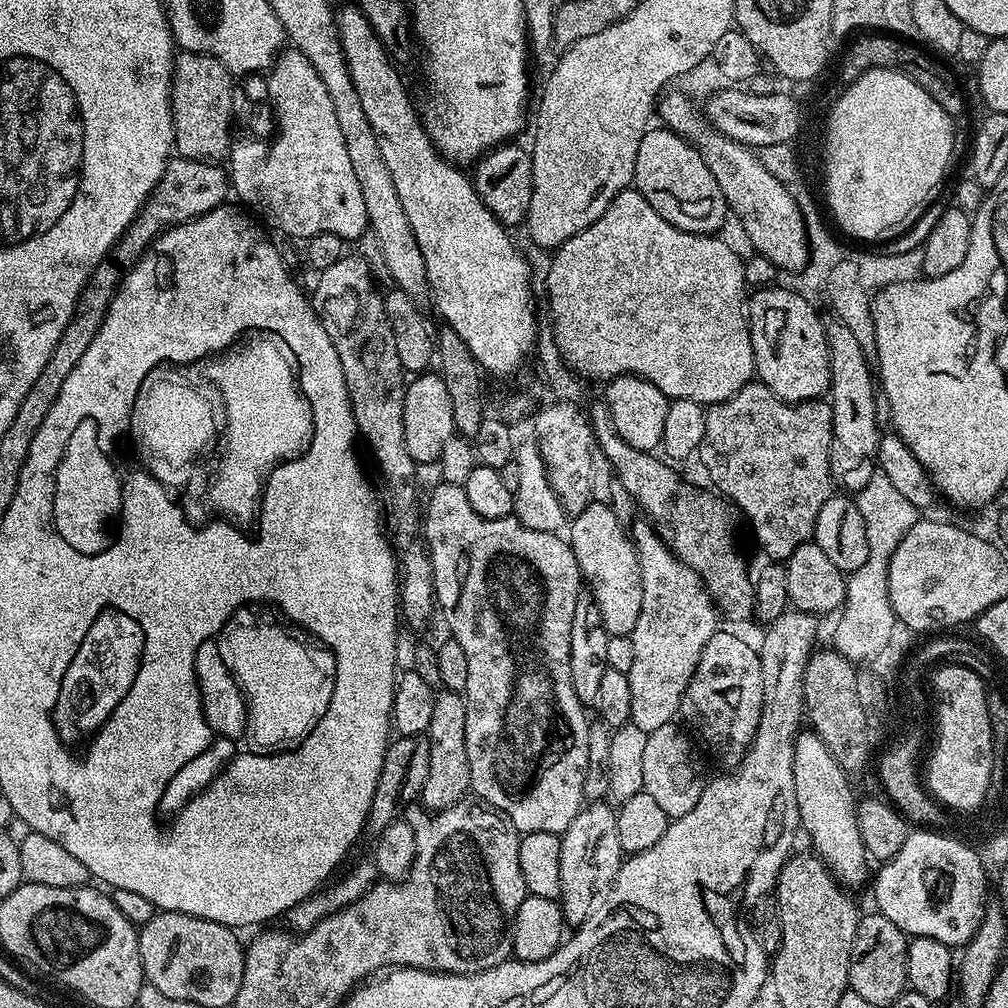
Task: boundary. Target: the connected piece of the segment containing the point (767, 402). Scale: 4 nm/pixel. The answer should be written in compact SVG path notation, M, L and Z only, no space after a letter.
M759 382L742 386L738 394L711 405L704 414L706 434L702 434L698 461L712 479L711 487L721 497L740 507L761 550L772 562L787 561L798 546L813 539L818 510L822 510L824 503L834 495L834 481L830 474L832 420L818 420L818 416L832 416L832 412L810 410L810 400L805 400L803 404L787 404Z

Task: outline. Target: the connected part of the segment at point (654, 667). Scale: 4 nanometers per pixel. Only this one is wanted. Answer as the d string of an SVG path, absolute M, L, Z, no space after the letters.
M643 523L630 528L630 539L636 546L636 557L640 559L642 614L638 614L638 622L630 637L632 661L626 664L626 671L630 682L630 722L649 733L677 719L686 686L690 686L690 678L698 666L698 658L702 650L706 650L706 642L710 642L710 638L718 630L718 609L697 572L673 554L651 523Z

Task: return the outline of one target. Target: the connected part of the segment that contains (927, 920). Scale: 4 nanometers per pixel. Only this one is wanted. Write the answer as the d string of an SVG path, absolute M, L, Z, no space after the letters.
M940 830L909 831L906 842L898 854L883 861L880 868L875 869L872 884L872 896L876 899L875 911L882 913L898 930L902 930L909 938L921 936L934 938L950 949L960 950L974 938L979 923L983 920L986 899L989 895L984 891L984 880L980 880L980 864L976 864L972 845L963 839L955 840L952 836L943 836Z

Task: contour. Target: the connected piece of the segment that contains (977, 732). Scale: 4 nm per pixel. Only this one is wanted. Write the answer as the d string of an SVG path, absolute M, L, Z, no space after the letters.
M944 662L935 669L936 677L932 680L932 688L936 691L936 724L934 720L934 736L936 732L936 745L932 748L932 757L927 757L926 768L928 764L928 778L926 774L926 788L929 793L945 809L949 809L951 804L960 804L960 808L972 808L972 804L980 804L980 796L984 796L984 788L988 784L988 768L992 768L992 760L988 760L988 748L992 748L992 744L988 744L988 712L984 712L984 698L989 693L989 689L984 686L984 680L972 668L963 668L960 664L952 664L953 662Z

